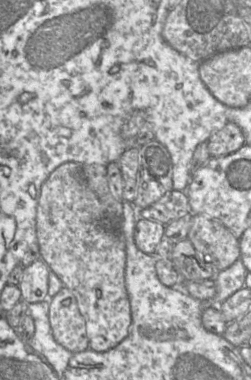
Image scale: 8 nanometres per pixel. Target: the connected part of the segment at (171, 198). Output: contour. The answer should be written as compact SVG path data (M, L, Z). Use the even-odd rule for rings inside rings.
M172 190L151 206L139 210L138 216L167 225L189 213L192 212L186 191Z

